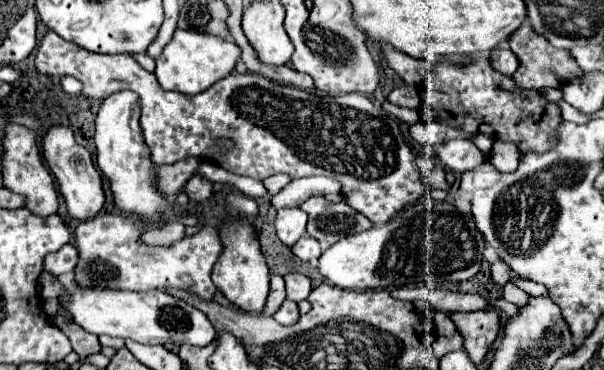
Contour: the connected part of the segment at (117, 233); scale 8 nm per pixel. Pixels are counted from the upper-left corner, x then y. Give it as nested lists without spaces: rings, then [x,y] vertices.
[[[99,215],[75,229],[75,245],[79,249],[79,263],[75,267],[77,285],[99,285],[105,289],[151,291],[161,287],[187,289],[201,299],[211,299],[217,291],[211,281],[211,269],[223,253],[219,229],[205,225],[197,235],[183,237],[173,247],[147,247],[139,235],[147,227],[135,215]]]

